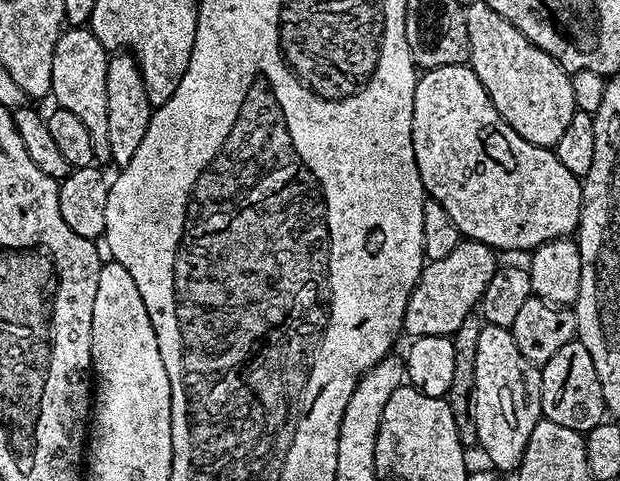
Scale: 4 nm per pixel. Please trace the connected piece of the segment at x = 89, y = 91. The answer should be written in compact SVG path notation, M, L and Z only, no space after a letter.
M72 26L61 31L58 42L54 46L51 99L56 99L55 103L59 107L70 110L70 114L75 114L86 125L86 131L90 134L90 143L94 145L96 160L100 162L102 160L108 162L112 159L110 152L110 110L106 107L106 74L108 73L109 59L109 49L104 48L102 42L98 42L98 38L94 38L92 29L87 26Z

